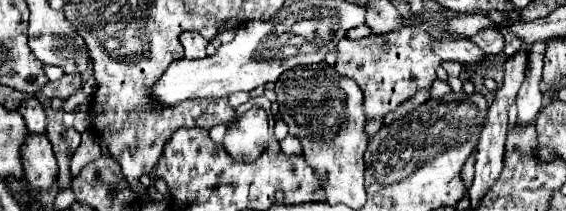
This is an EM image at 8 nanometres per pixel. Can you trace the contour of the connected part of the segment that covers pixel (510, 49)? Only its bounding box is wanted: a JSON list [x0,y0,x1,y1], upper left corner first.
[500,21,523,56]

